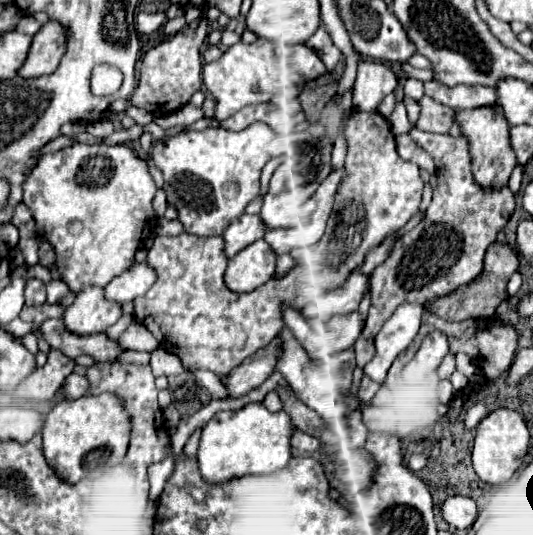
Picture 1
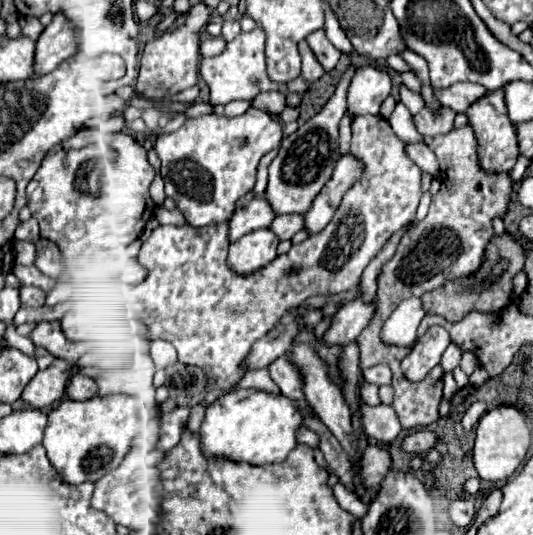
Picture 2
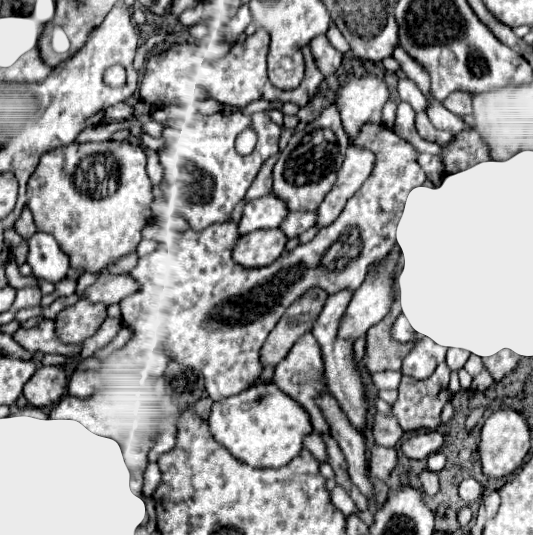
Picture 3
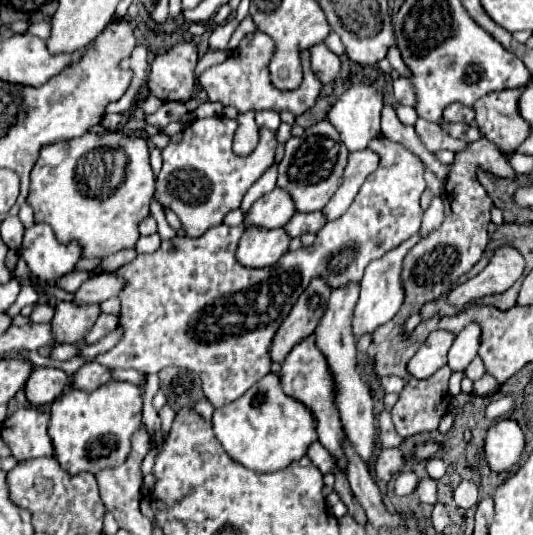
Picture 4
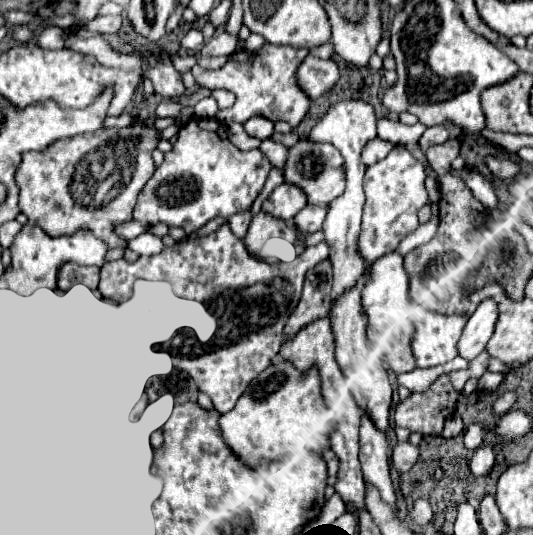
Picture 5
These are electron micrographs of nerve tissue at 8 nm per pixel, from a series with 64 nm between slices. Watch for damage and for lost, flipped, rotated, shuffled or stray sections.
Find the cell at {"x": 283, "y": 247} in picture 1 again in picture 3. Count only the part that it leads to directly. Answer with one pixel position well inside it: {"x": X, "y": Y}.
{"x": 296, "y": 224}

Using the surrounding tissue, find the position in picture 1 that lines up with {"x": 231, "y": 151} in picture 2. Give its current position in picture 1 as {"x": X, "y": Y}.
{"x": 233, "y": 162}

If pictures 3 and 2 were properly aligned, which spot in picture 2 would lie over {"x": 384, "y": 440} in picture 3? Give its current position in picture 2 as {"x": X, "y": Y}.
{"x": 382, "y": 437}

